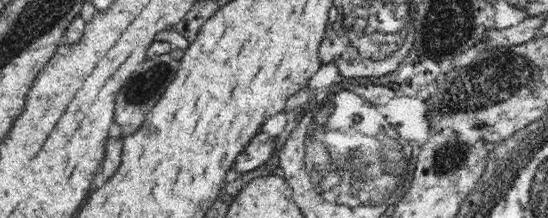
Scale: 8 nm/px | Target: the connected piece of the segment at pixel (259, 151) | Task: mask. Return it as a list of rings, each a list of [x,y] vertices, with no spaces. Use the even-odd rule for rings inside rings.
[[[258,133],[252,138],[251,144],[246,146],[245,150],[234,160],[232,167],[241,174],[244,172],[250,172],[266,164],[272,154],[276,150],[276,137],[268,135],[268,133]]]

